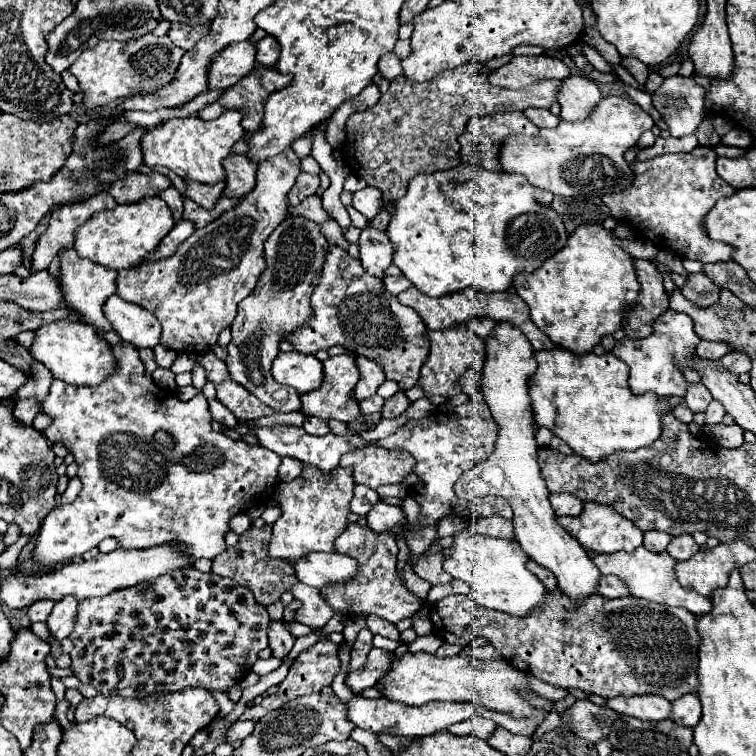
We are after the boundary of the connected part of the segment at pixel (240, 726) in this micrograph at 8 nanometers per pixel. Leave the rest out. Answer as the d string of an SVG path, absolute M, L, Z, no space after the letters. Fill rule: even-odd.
M239 720L231 725L231 729L227 731L227 741L237 741L237 739L245 739L247 735L251 735L255 723L249 720Z

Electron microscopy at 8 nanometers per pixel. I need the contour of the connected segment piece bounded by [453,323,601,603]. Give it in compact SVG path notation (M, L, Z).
M497 323L493 331L485 337L487 359L483 367L483 393L491 409L493 419L499 425L497 447L489 459L477 463L459 477L453 491L459 499L473 501L485 495L497 495L509 501L513 509L513 527L515 539L521 543L523 551L537 561L541 567L547 567L559 581L559 589L569 595L573 603L581 603L587 595L595 593L599 581L599 569L591 563L587 551L567 533L559 523L557 515L549 503L549 491L539 475L537 465L537 443L533 431L531 399L527 393L527 379L537 369L533 357L533 347L525 339L519 327L511 323Z

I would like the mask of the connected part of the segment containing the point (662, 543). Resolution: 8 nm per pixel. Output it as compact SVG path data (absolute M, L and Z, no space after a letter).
M647 531L645 539L643 539L643 547L653 553L663 553L669 541L671 541L671 535L667 535L663 531Z

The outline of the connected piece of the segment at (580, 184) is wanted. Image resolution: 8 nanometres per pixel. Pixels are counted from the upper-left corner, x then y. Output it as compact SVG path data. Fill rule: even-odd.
M605 97L601 99L589 117L585 121L559 121L555 129L539 129L537 135L507 135L503 139L501 151L499 151L499 163L501 171L505 173L521 173L527 177L527 181L537 187L551 191L555 195L563 197L603 197L607 193L623 191L631 185L633 171L625 161L625 151L635 147L639 135L647 129L651 129L655 123L637 103L625 97Z

